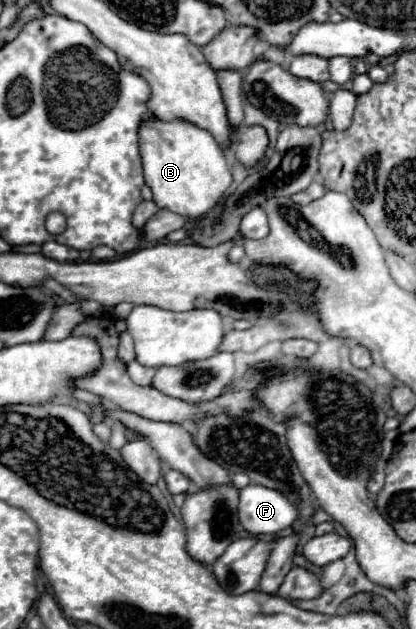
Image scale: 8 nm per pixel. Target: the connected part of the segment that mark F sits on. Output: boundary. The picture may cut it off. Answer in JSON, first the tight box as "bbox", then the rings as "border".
{"bbox":[239,485,299,535],"border":[[[247,485],[241,489],[239,521],[251,535],[277,533],[293,525],[299,517],[297,507],[277,489]]]}

